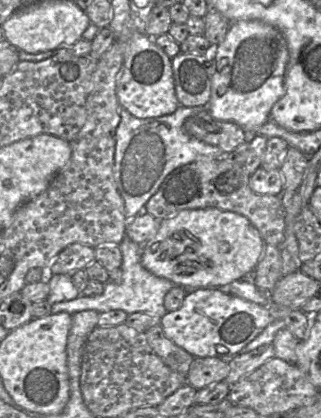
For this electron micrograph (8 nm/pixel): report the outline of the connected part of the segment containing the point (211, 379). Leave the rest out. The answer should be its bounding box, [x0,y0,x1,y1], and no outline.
[187,357,228,390]

